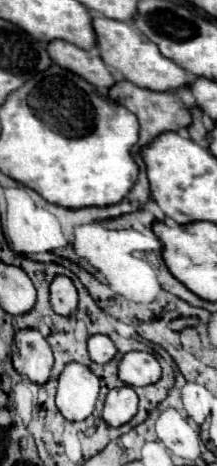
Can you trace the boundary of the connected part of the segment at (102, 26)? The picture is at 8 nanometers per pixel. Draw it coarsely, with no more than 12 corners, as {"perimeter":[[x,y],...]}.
{"perimeter":[[95,16],[105,66],[141,88],[189,84],[129,22]]}

